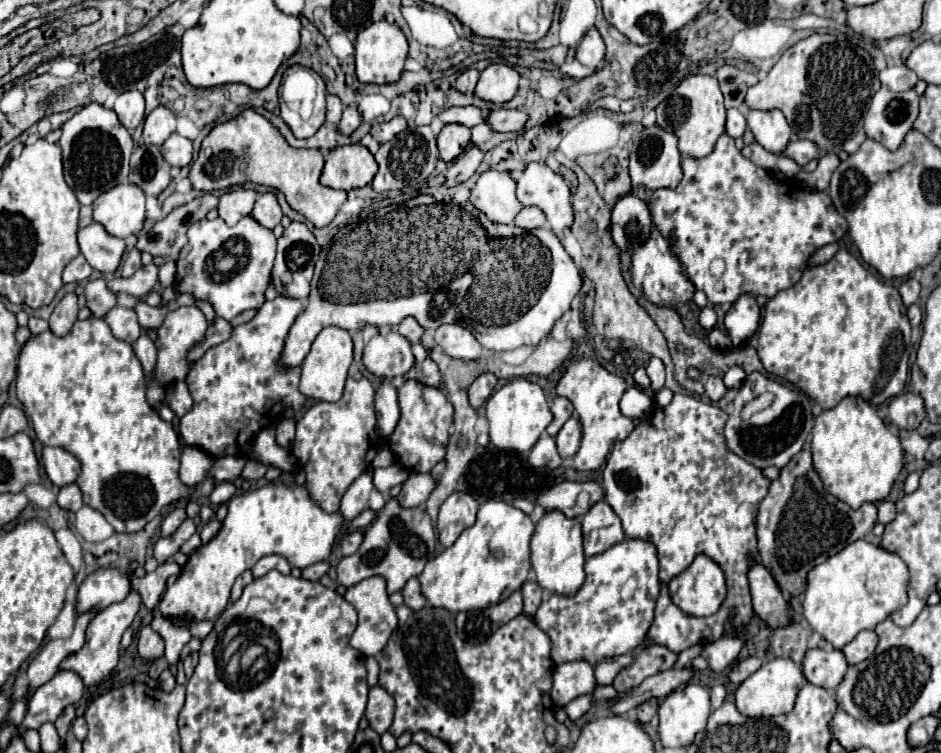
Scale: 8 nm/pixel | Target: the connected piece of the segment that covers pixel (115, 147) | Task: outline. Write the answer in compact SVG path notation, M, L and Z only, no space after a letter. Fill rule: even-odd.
M100 103L82 107L62 125L62 137L58 143L62 147L66 183L82 205L92 205L100 193L128 181L128 163L134 143L128 129L118 121L118 115L112 109L106 109Z

